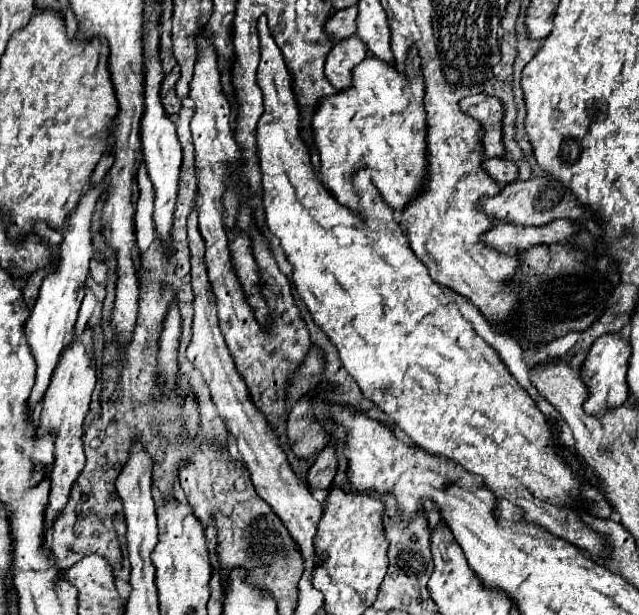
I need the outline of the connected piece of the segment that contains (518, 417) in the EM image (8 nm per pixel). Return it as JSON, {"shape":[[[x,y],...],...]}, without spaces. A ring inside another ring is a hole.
{"shape":[[[265,17],[259,19],[259,39],[261,63],[257,69],[257,83],[263,91],[265,111],[257,123],[257,161],[261,169],[265,223],[269,233],[281,241],[285,257],[293,265],[291,277],[297,293],[307,305],[315,325],[319,325],[337,347],[347,373],[357,381],[363,395],[391,415],[415,445],[451,459],[465,471],[483,477],[485,487],[493,491],[495,497],[505,497],[513,505],[523,507],[525,521],[545,527],[549,533],[585,549],[591,557],[605,557],[607,551],[601,537],[581,523],[575,511],[575,501],[565,509],[549,509],[553,507],[553,501],[561,499],[575,485],[579,495],[579,483],[565,459],[553,451],[559,441],[549,433],[545,423],[547,417],[507,371],[497,351],[475,333],[473,325],[465,321],[457,305],[445,297],[441,287],[431,279],[427,267],[409,247],[409,239],[395,221],[393,209],[373,187],[369,169],[365,167],[353,175],[361,213],[341,205],[333,193],[321,185],[317,169],[309,157],[309,147],[303,139],[301,107],[295,99],[293,77]],[[567,513],[577,517],[577,531],[575,527],[573,531],[561,531],[559,525],[565,521]]]}

